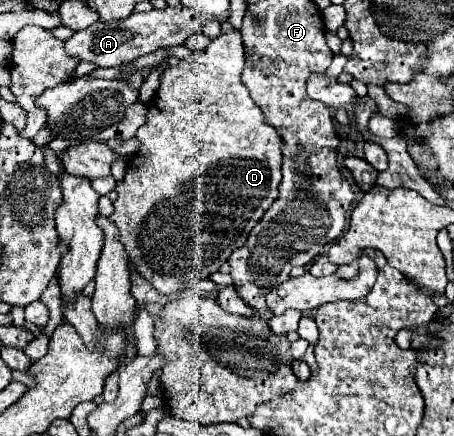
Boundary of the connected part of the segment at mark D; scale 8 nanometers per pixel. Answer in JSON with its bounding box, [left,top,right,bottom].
[109,31,281,295]

